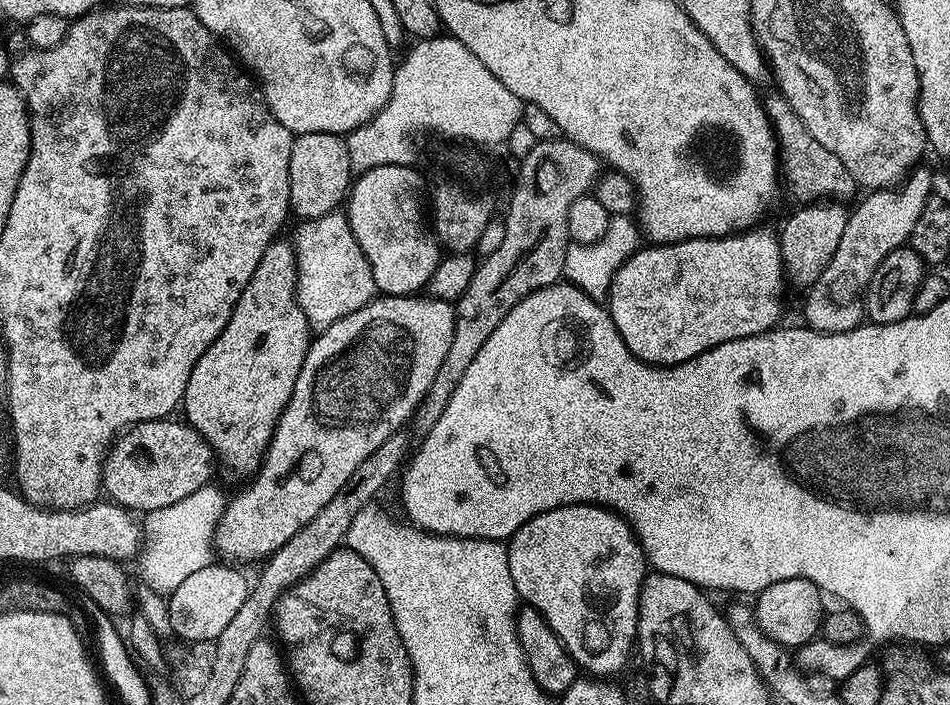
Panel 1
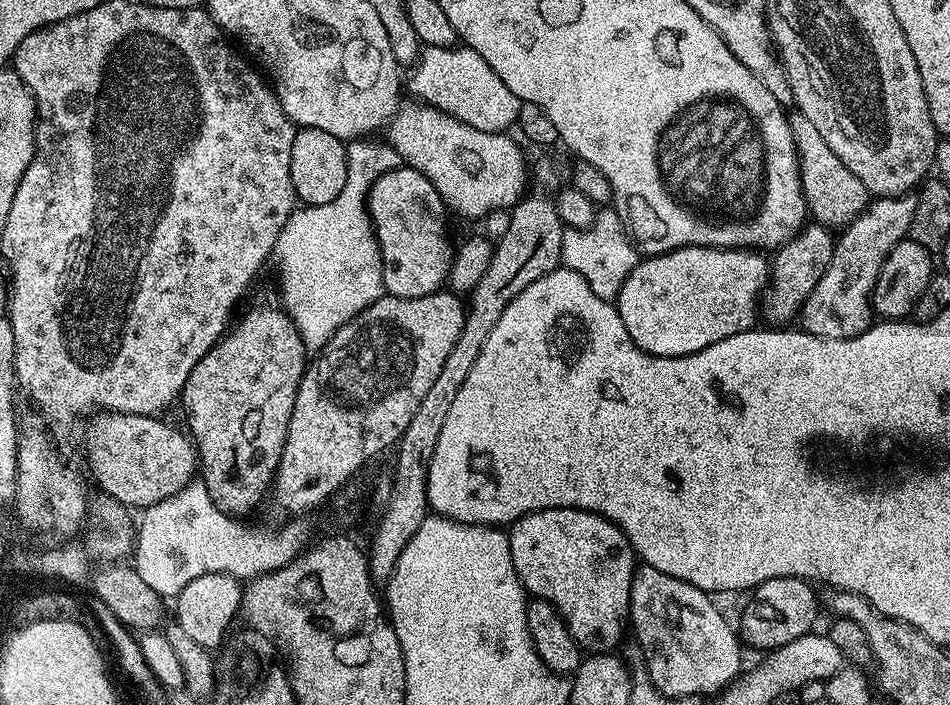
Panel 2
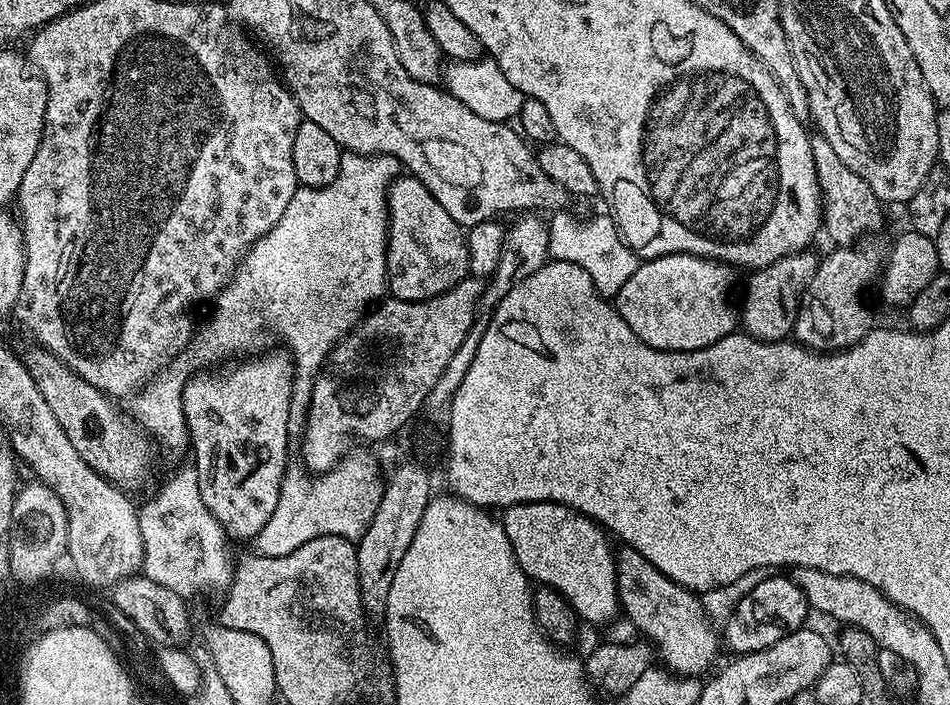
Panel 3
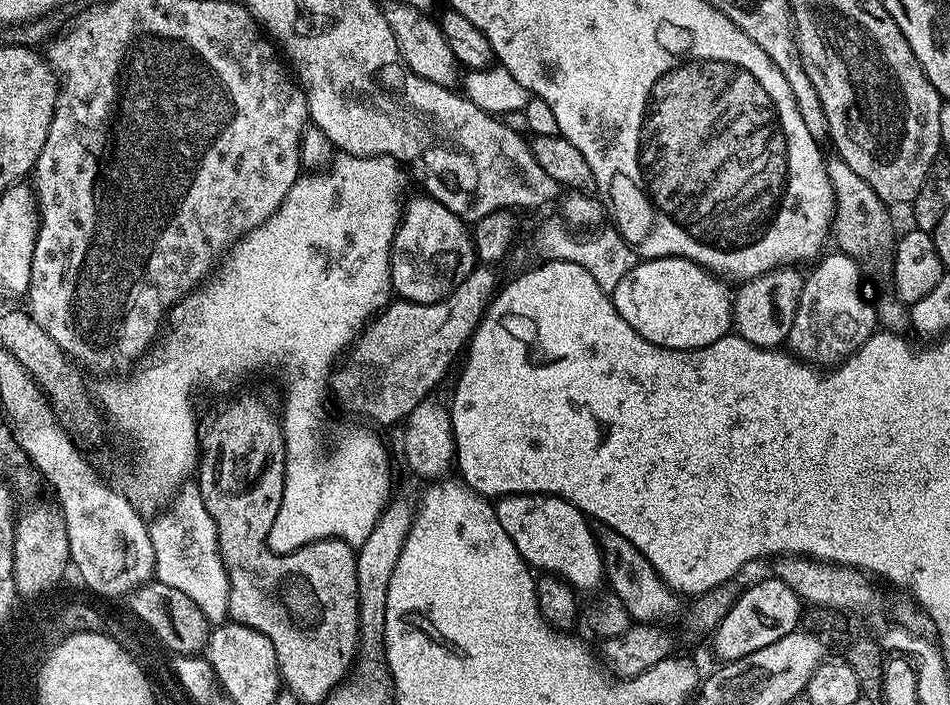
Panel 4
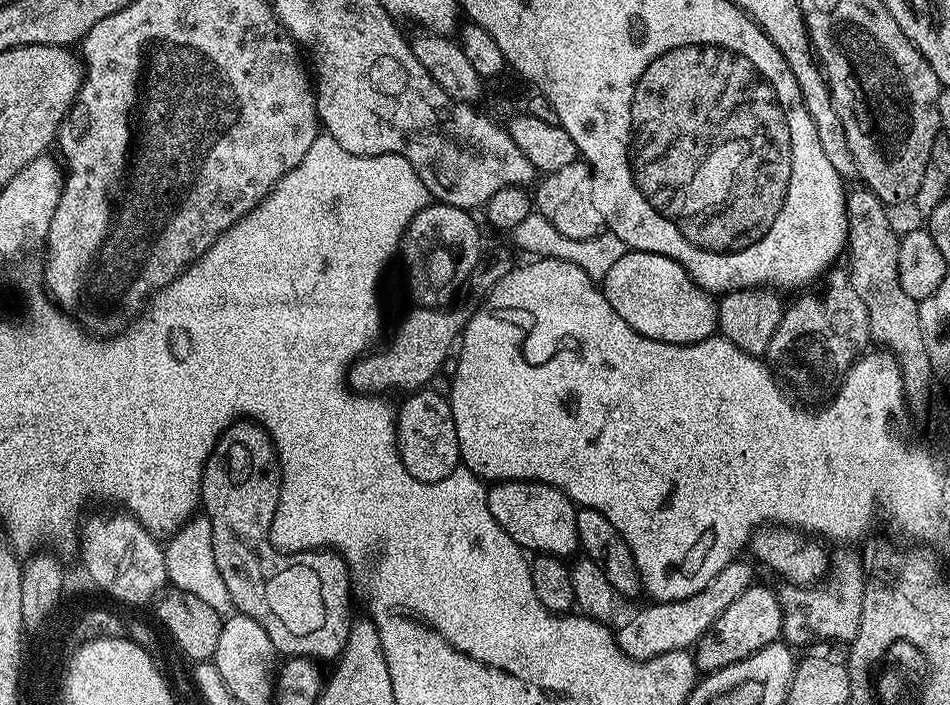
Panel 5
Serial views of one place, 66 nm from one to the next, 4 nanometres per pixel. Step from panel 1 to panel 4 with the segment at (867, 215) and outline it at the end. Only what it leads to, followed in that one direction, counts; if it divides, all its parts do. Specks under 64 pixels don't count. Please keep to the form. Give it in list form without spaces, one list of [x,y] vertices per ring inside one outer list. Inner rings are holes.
[[[839,250],[833,253],[833,256],[825,255],[815,265],[817,268],[805,275],[802,294],[798,298],[798,310],[786,337],[786,348],[791,355],[801,362],[811,362],[816,366],[844,363],[878,328],[875,307],[869,301],[867,304],[860,293],[860,265]]]

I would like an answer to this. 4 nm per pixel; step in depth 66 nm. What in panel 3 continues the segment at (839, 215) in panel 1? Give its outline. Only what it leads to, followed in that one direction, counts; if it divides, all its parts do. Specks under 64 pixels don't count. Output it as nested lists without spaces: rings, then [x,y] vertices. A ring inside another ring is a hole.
[[[805,250],[778,258],[778,262],[770,262],[765,268],[755,269],[744,288],[744,301],[738,304],[738,320],[743,331],[756,340],[788,340],[796,326],[800,300],[820,262],[819,255]]]

